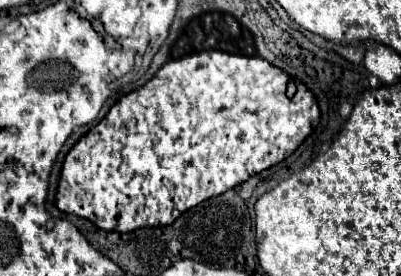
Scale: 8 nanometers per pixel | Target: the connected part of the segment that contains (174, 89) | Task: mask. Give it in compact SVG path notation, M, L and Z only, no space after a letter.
M206 50L206 52L200 52L200 54L192 54L192 56L186 56L186 58L180 58L180 60L166 62L150 82L146 82L142 88L122 96L110 108L106 118L74 144L74 148L68 152L64 166L62 166L62 180L60 180L58 194L56 194L56 206L62 212L76 214L76 216L92 220L102 230L132 232L132 230L144 228L144 226L172 224L182 212L190 210L192 206L196 206L196 204L200 204L200 202L204 202L212 196L224 194L226 190L246 182L250 176L282 162L286 156L290 156L310 136L310 132L320 122L318 102L314 102L314 94L310 94L310 90L306 86L302 86L302 82L298 82L298 90L292 96L286 94L290 82L292 82L292 78L284 70L278 70L274 64L266 62L264 58L248 58L248 56L228 54L228 52L222 52L222 50Z

